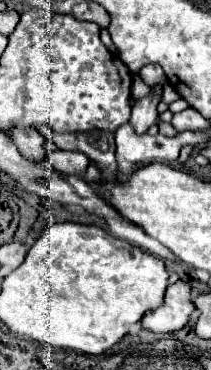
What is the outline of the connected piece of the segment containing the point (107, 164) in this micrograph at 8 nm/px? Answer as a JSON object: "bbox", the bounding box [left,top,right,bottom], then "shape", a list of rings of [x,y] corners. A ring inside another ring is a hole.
{"bbox":[38,124,118,178],"shape":[[[42,124],[38,128],[42,132],[42,136],[50,142],[56,144],[56,148],[62,150],[78,150],[84,152],[88,158],[92,158],[98,168],[102,170],[104,176],[112,178],[116,176],[118,164],[114,158],[114,134],[112,132],[104,132],[104,130],[92,130],[92,132],[56,132],[50,124]]]}

